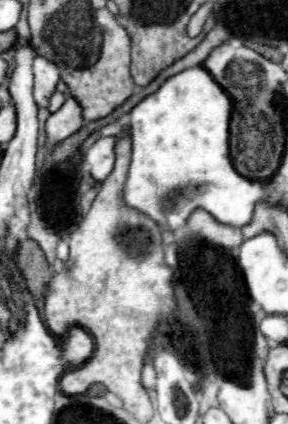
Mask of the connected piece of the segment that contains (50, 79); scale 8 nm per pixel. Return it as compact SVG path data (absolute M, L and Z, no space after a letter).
M35 56L33 72L35 72L35 102L39 108L47 108L49 98L59 82L59 70L51 60L43 56Z

